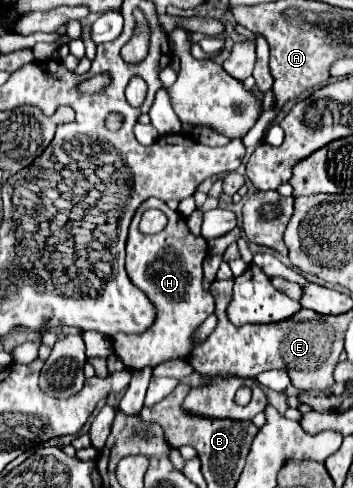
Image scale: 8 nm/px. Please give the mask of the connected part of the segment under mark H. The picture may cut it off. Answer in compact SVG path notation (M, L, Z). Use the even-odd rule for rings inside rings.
M148 199L138 211L146 209L160 209L164 215L168 215L168 225L162 233L144 235L138 229L140 215L132 219L126 241L126 271L130 281L142 289L156 307L156 319L144 333L112 335L114 353L128 369L136 371L144 367L156 367L170 359L188 359L192 353L192 333L206 321L208 315L214 313L214 297L202 289L202 261L208 255L206 239L192 235L186 219L178 211L168 209L164 201Z

